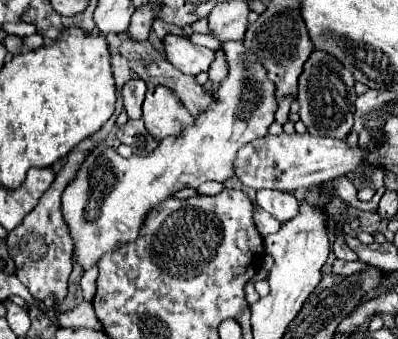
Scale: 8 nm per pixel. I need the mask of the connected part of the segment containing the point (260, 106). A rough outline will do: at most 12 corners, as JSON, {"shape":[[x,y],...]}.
{"shape":[[241,41],[217,103],[125,159],[87,153],[61,211],[83,271],[185,187],[235,177],[275,85]]}

